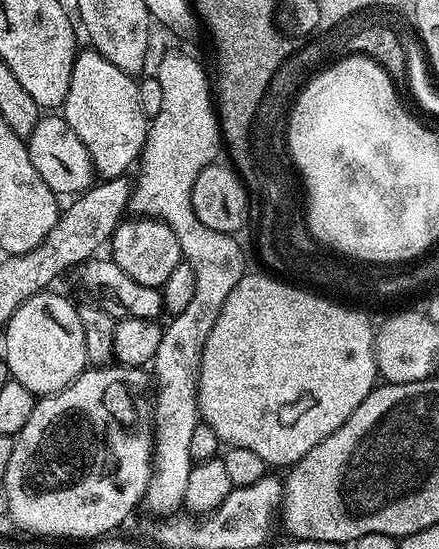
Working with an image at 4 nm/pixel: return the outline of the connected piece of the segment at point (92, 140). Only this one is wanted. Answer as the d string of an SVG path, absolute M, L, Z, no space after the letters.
M95 50L81 51L76 57L72 82L62 105L62 115L70 130L86 148L97 177L115 180L137 163L144 140L148 137L149 121L140 113L133 77L124 73Z

